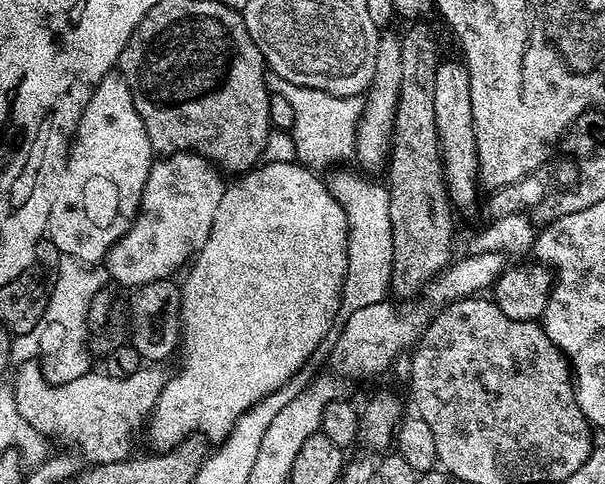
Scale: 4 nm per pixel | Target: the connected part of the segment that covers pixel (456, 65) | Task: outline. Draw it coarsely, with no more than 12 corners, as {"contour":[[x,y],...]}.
{"contour":[[460,58],[435,69],[435,129],[449,202],[477,203],[471,77]]}

